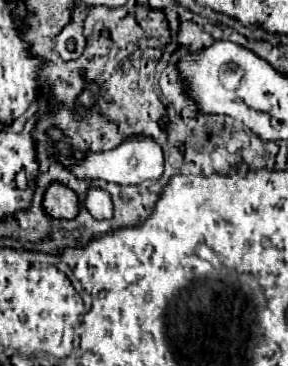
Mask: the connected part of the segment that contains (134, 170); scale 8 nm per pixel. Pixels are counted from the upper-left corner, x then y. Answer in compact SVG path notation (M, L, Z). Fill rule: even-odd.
M53 130L51 136L55 138L55 144L61 148L61 162L77 178L83 178L83 180L97 180L99 178L99 180L105 180L105 182L115 182L115 184L127 186L127 184L141 184L145 180L157 180L163 174L163 154L161 154L161 148L155 144L155 140L147 140L143 136L137 136L133 140L123 142L115 150L107 150L107 152L101 152L101 154L89 152L85 160L75 160L75 158L71 158L71 148L69 148L69 142L63 136L63 132Z

